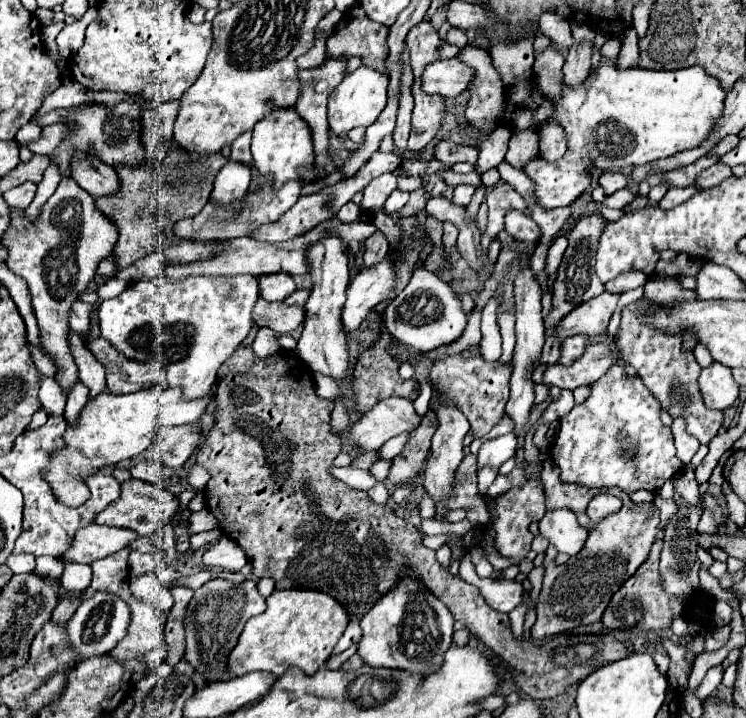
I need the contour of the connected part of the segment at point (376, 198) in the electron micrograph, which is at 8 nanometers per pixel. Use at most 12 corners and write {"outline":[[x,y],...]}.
{"outline":[[381,174],[363,190],[361,208],[381,210],[397,188],[393,174]]}

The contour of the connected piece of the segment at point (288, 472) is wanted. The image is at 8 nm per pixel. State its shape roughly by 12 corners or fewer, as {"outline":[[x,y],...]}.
{"outline":[[243,344],[197,452],[257,578],[351,618],[403,570],[533,700],[629,656],[609,634],[515,640],[419,528],[327,472],[333,400]]}

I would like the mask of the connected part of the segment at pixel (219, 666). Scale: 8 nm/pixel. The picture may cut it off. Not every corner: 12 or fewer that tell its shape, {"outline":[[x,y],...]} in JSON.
{"outline":[[209,580],[185,614],[185,658],[213,680],[245,622],[255,580]]}

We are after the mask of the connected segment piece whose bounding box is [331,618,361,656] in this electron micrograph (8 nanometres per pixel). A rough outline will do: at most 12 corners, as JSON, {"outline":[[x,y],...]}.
{"outline":[[353,618],[339,638],[333,654],[341,654],[361,640],[359,620]]}

